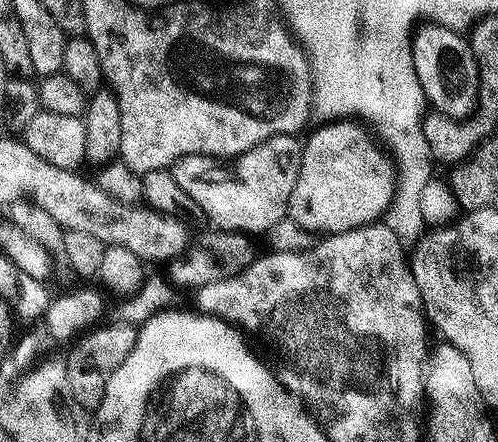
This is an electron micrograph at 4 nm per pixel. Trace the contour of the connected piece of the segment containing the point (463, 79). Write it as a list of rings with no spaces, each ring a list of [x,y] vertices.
[[[436,32],[440,34],[413,33],[411,69],[422,84],[422,92],[427,105],[437,114],[448,118],[468,117],[476,109],[477,83],[474,81],[474,66],[470,61],[470,46],[465,35],[460,32]]]

